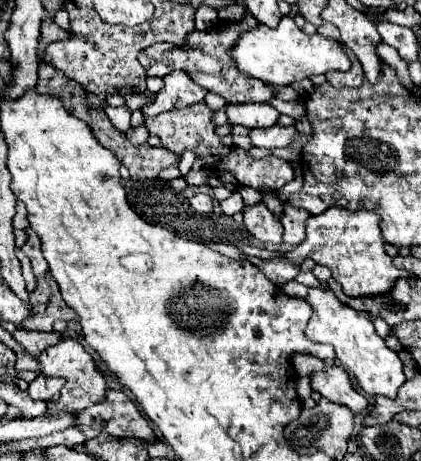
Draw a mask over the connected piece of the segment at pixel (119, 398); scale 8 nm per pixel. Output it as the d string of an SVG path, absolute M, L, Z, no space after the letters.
M108 389L107 407L103 409L83 409L77 411L77 427L93 427L101 433L111 433L111 437L137 437L143 441L153 441L153 429L147 417L137 409L137 405L122 391Z

